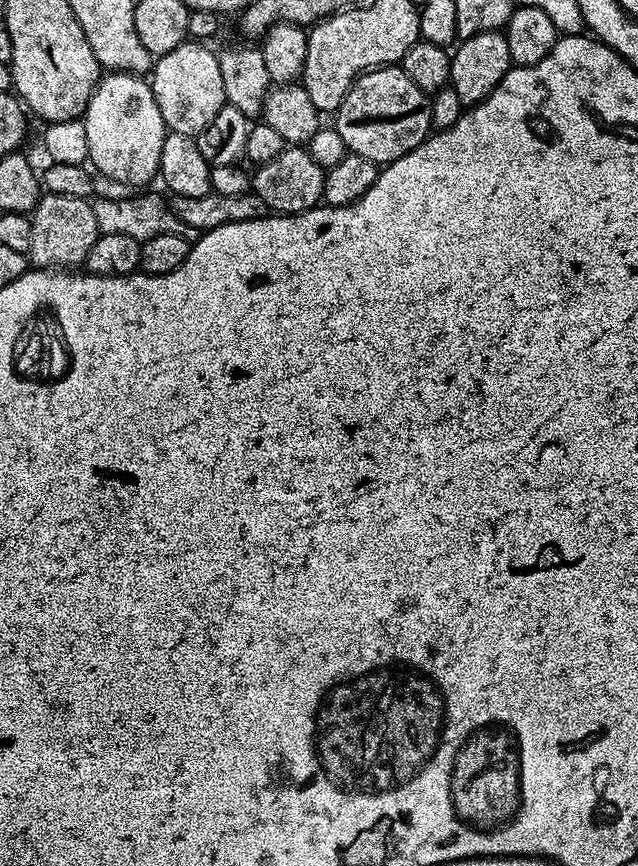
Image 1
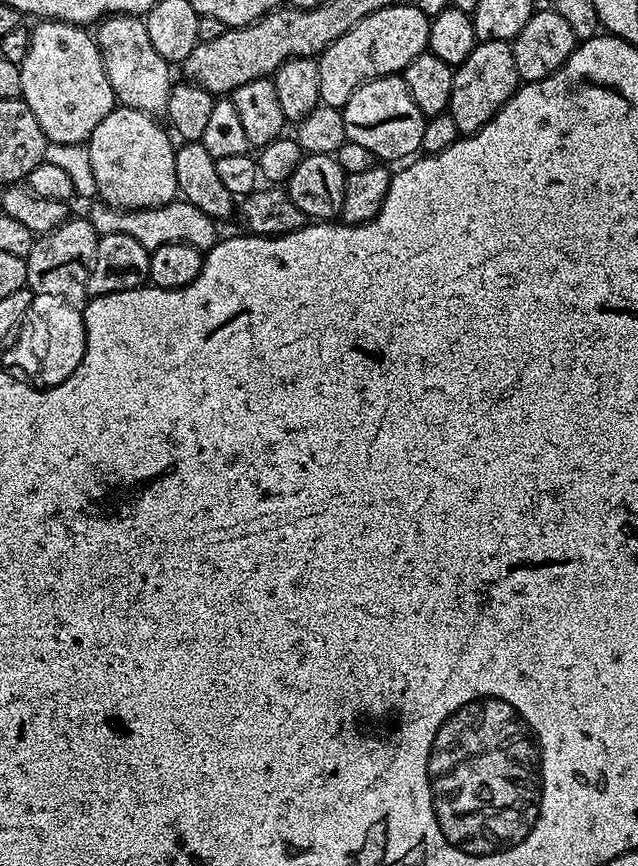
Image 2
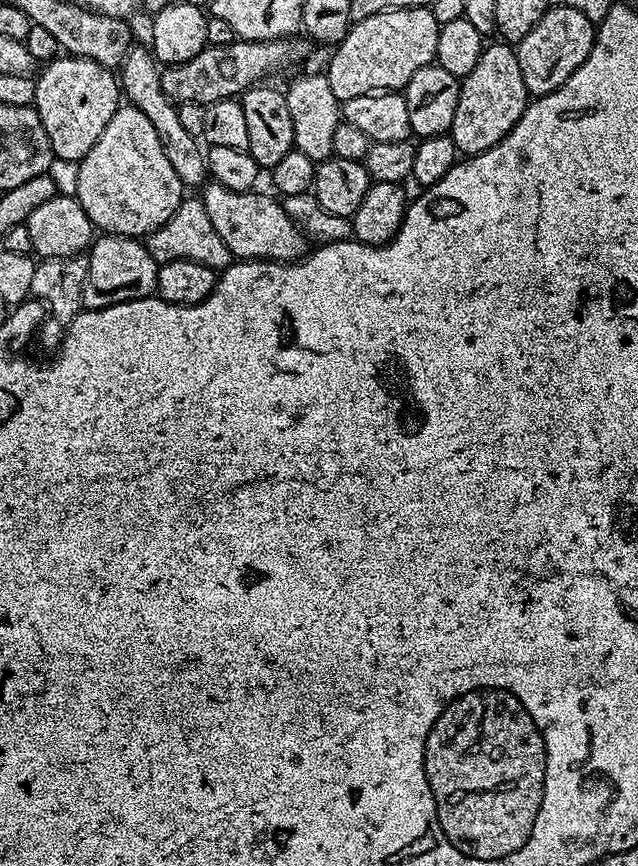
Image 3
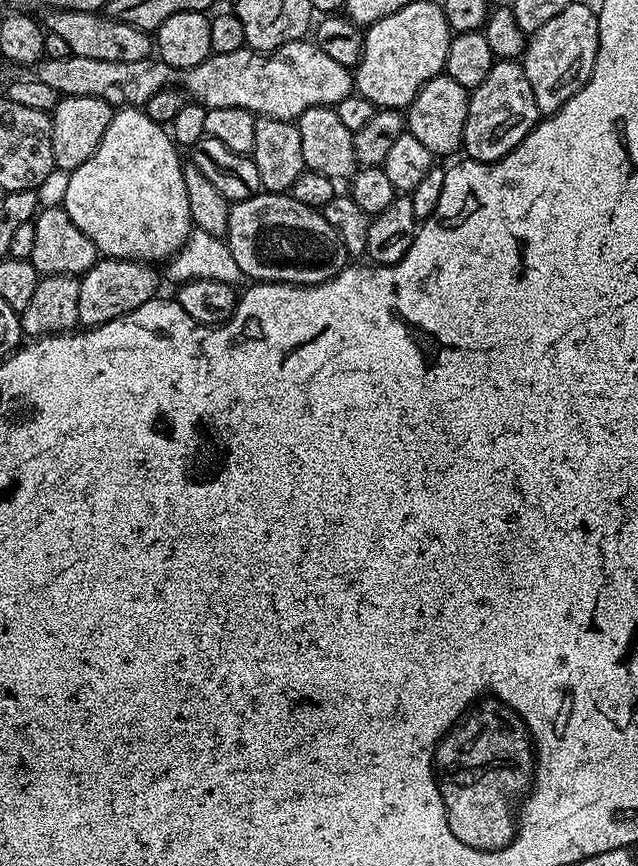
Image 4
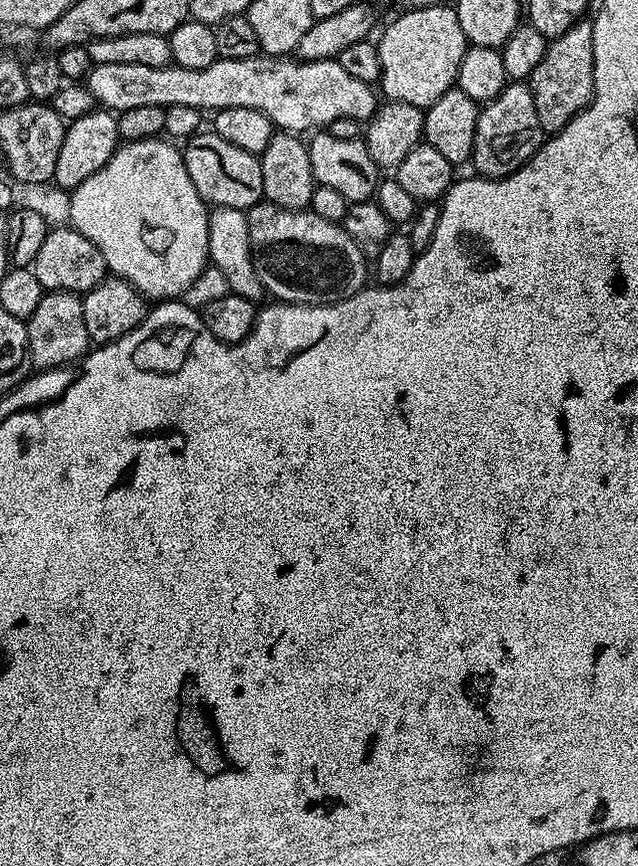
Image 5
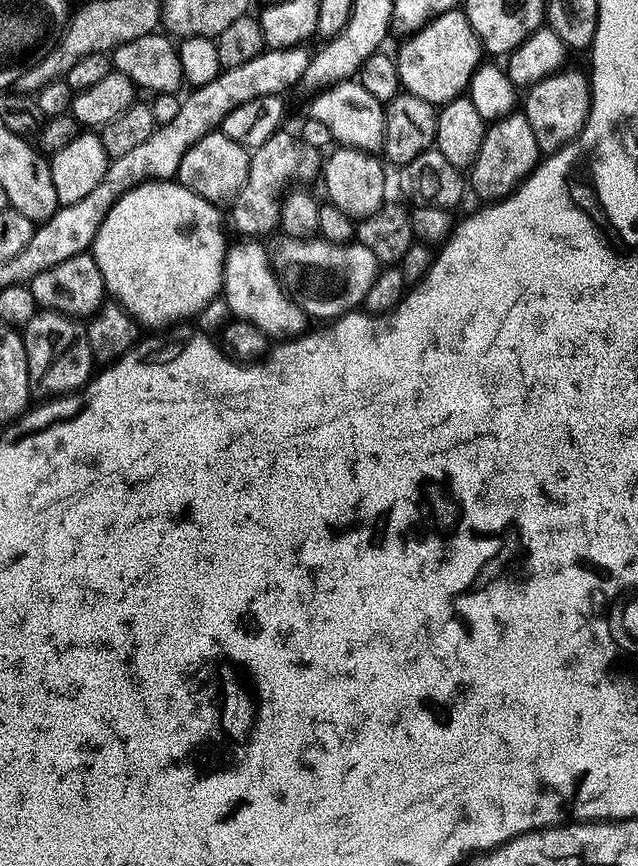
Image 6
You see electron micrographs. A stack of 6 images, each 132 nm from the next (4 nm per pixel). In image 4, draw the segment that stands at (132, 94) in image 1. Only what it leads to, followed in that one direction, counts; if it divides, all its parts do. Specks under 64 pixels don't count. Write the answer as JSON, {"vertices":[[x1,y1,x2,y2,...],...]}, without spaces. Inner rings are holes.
{"vertices":[[121,107,119,110,113,111,110,126,106,126,106,134,102,134,100,148,94,150,94,154,90,154,90,158,86,158,86,162,82,162,82,166,78,166,73,172,68,173,66,198,62,207,66,210,66,214,70,214,70,222,74,222,74,226,78,226,78,230,82,230,82,234,86,234,86,238,90,238,90,242,94,242,97,253,101,257,114,260,139,260,141,262,157,262,156,260,160,260,160,262,167,262,176,255,176,252,183,246,188,235,194,229,192,215,190,214,190,202,186,199,184,164,182,159,180,160,179,154,176,153,178,151,176,141,169,136,169,129,165,125,151,120,139,107]]}

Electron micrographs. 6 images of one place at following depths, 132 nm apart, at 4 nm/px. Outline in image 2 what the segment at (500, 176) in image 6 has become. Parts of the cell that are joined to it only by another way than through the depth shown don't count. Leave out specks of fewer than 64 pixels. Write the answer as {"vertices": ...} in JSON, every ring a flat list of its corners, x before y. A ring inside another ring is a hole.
{"vertices":[[482,40,470,50,466,62,455,65,454,90,450,90,448,113,454,118,461,134,477,132,515,94,522,81,518,66,514,66,514,50,507,40]]}

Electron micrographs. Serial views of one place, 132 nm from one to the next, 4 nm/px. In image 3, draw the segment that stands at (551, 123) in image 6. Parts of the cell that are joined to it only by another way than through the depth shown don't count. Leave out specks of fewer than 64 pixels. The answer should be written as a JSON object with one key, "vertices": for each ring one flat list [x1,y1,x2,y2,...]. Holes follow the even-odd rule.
{"vertices":[[570,6,549,7,548,12,542,14,538,26,534,26,534,30,530,30,530,34,515,45,522,82,526,82,529,97,557,92,562,82,566,82,566,78,570,78,570,74,588,60,590,50,596,44,596,30,597,25,592,24,582,10,574,10]]}

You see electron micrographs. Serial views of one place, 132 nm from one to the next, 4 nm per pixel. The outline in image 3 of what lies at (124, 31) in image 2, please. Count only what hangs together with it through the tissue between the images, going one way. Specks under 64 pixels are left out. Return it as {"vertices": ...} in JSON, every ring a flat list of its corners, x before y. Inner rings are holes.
{"vertices":[[134,46,118,69,118,79,127,103,142,110,142,114,150,118,150,126,154,126,158,133,158,142,162,142,162,150,166,150,166,158,170,166,174,166,174,174,178,174,185,189,199,189,209,179,208,157,198,137,182,127,182,121,178,119,177,105,170,98,166,98,160,81,161,71,161,65,147,47]]}

